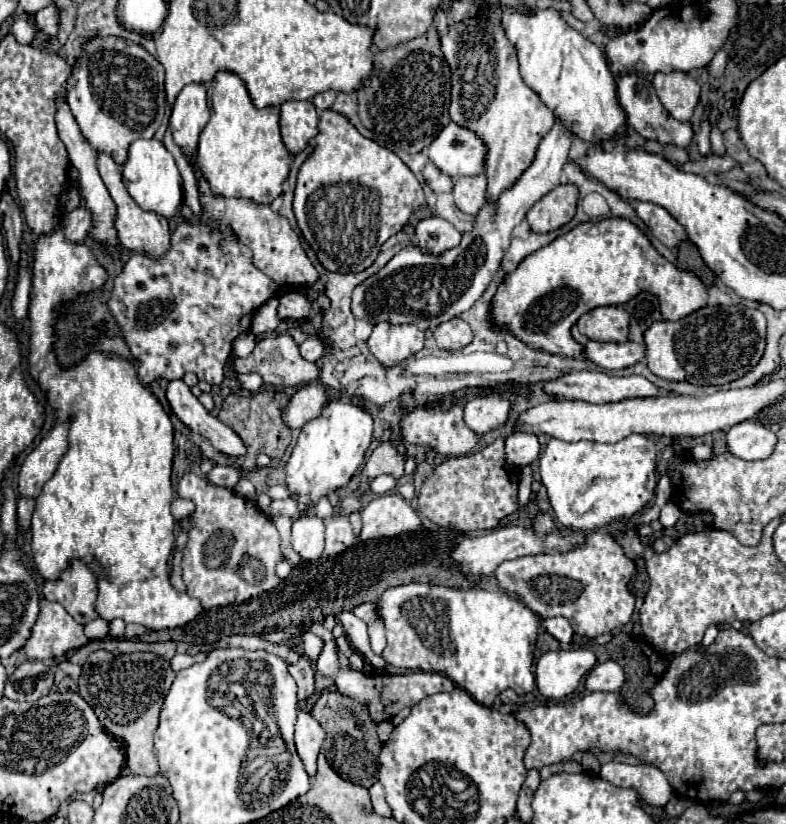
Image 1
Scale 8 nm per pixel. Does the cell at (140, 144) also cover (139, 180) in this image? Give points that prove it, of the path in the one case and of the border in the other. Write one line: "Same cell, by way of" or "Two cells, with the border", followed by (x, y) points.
Same cell, by way of (145, 182)

